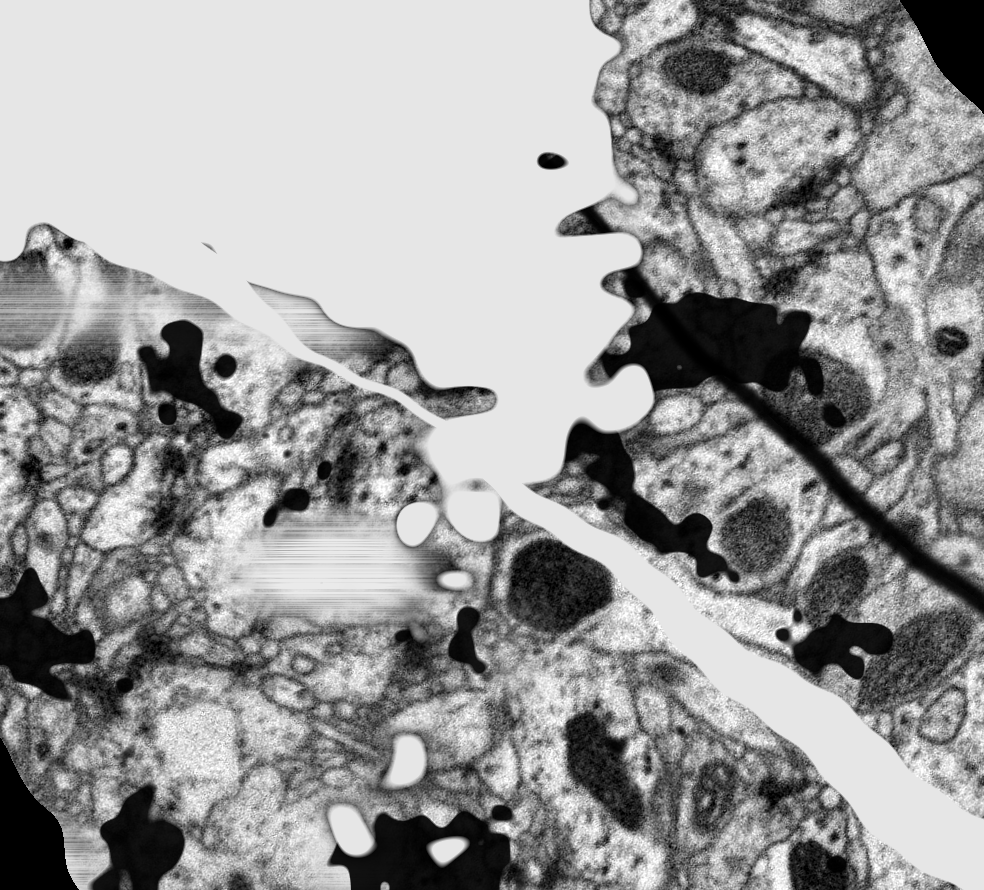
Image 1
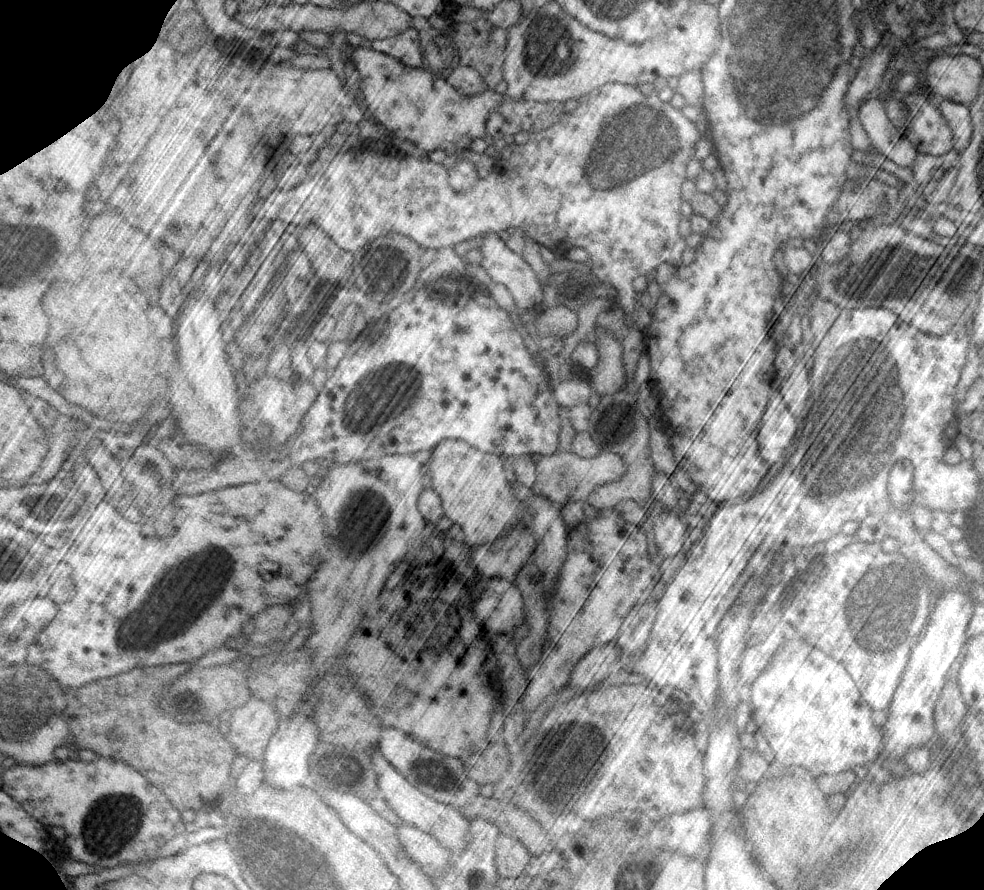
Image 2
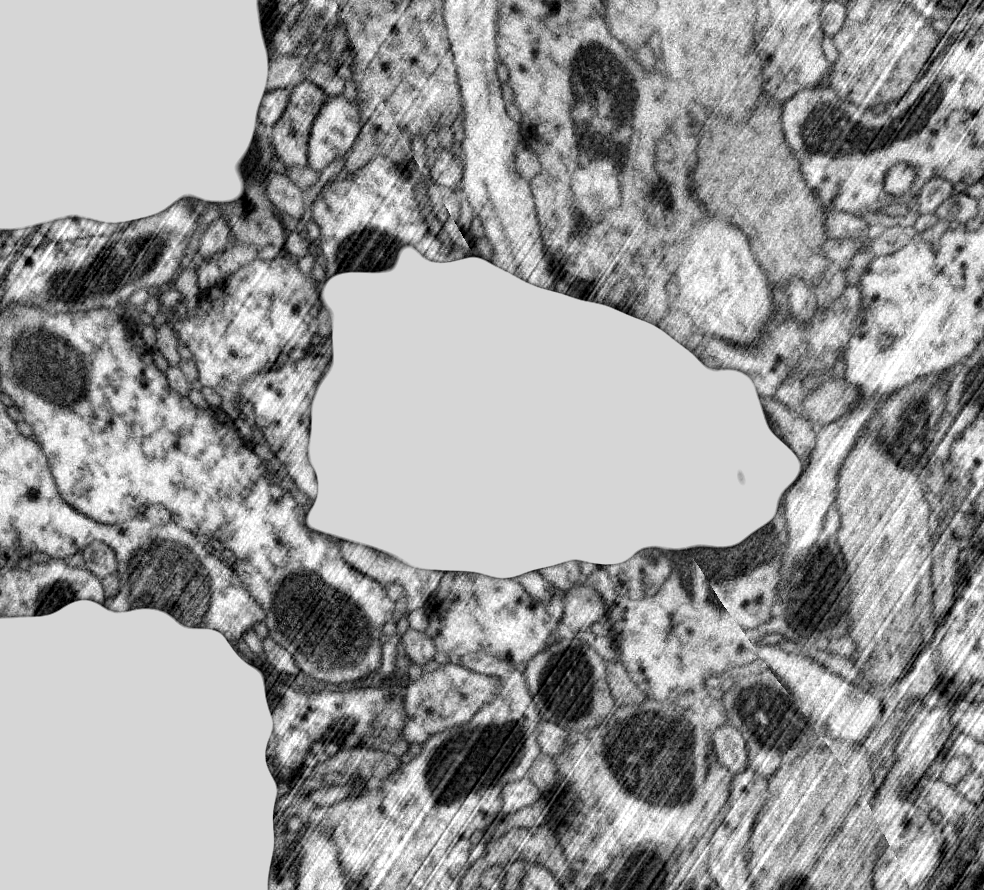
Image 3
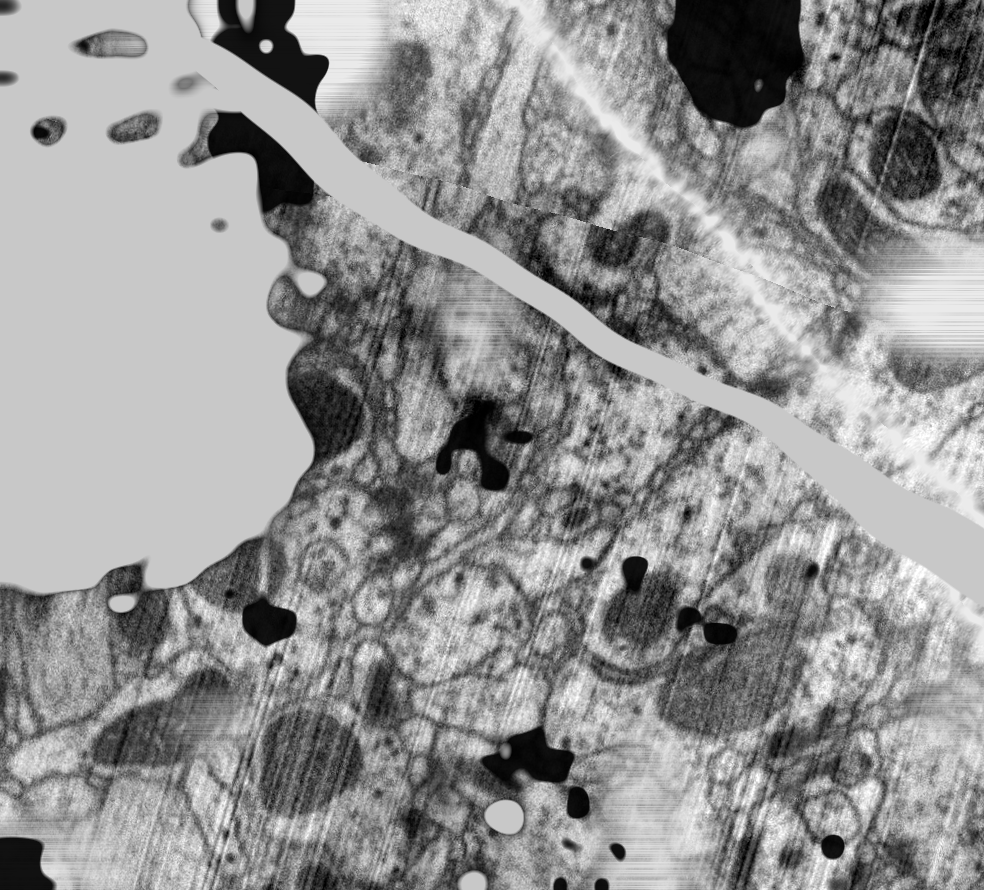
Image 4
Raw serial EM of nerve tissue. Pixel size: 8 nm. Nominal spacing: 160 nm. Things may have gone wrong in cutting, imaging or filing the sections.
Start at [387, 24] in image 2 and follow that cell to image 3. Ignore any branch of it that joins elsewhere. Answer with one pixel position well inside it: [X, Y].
[287, 72]

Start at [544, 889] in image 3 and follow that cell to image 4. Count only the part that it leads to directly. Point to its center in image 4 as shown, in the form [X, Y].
[423, 876]

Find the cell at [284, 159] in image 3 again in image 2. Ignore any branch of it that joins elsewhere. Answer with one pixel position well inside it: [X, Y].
[404, 47]

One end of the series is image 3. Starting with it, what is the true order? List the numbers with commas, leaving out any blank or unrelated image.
3, 4, 1, 2

